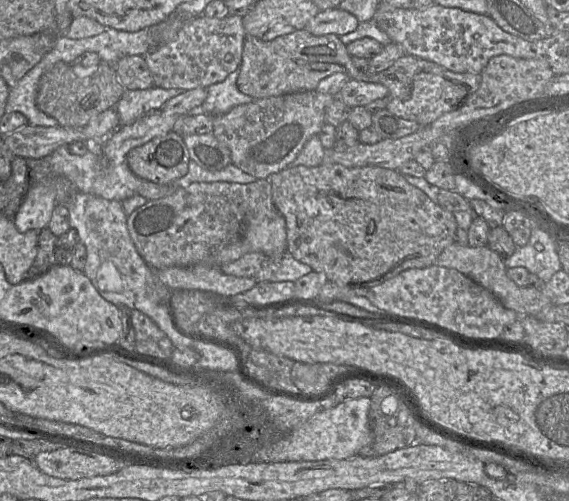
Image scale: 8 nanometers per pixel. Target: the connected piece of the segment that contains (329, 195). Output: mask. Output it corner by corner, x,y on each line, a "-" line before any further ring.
321,164
314,167
299,165
287,167
277,173
273,173
268,180
271,185
273,203
285,218
287,251
297,261
310,266
315,272
324,273
328,281
335,282
342,288
371,288
404,270
432,266
442,251
456,242
457,222
454,214
441,208
438,203
432,201
422,190
410,184
398,170
379,166
345,167
340,164

